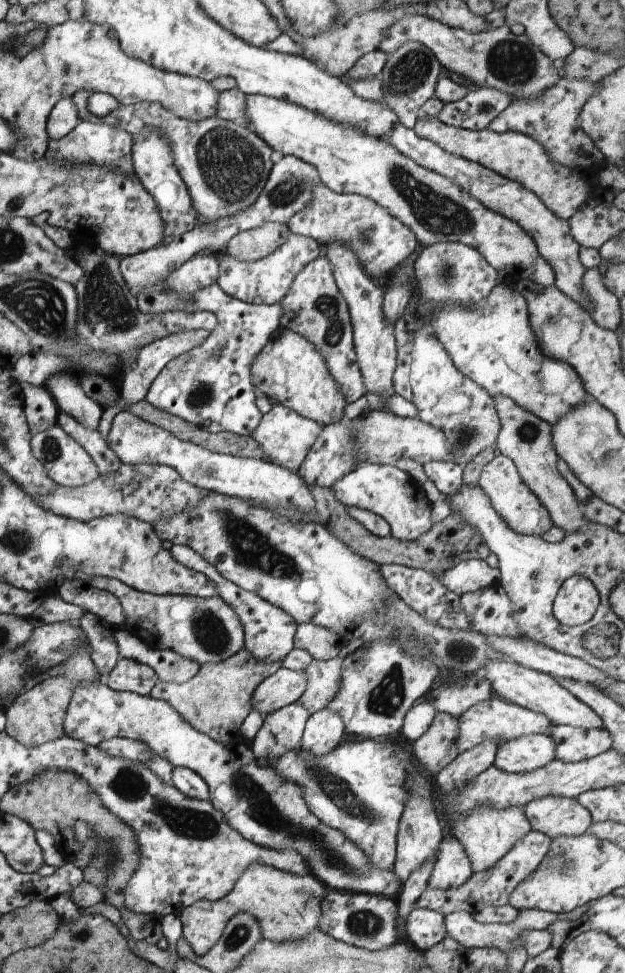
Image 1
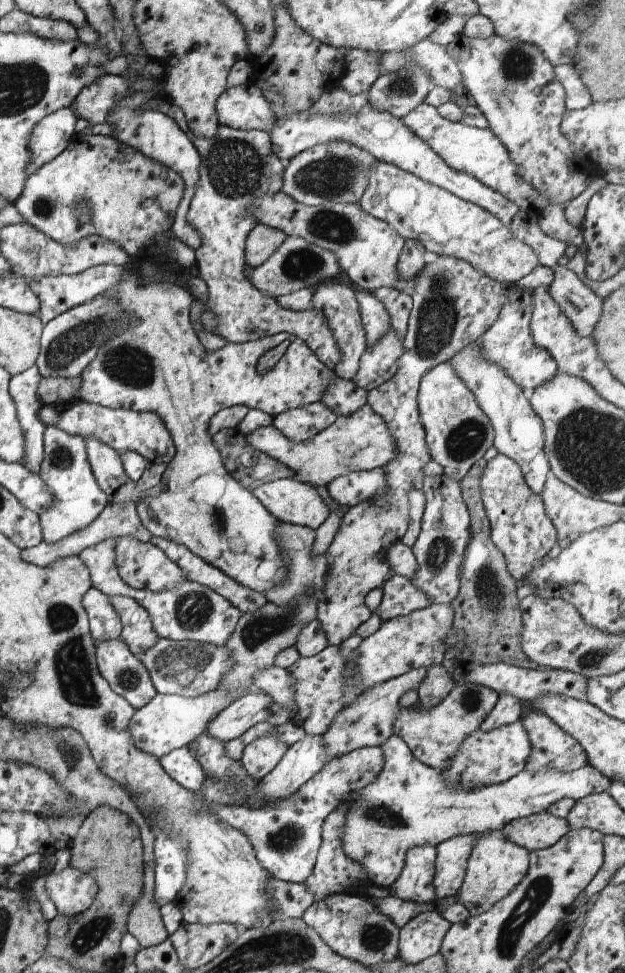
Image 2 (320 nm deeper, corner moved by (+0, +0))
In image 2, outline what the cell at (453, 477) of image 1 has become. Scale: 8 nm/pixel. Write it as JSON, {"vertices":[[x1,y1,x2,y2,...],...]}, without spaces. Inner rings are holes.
{"vertices":[[443,473,435,477,423,477,422,491,426,503,419,516,420,529,410,546,417,568,409,582,422,592,430,604,449,605,459,588,459,569,470,539,470,520,463,502,460,485]]}

